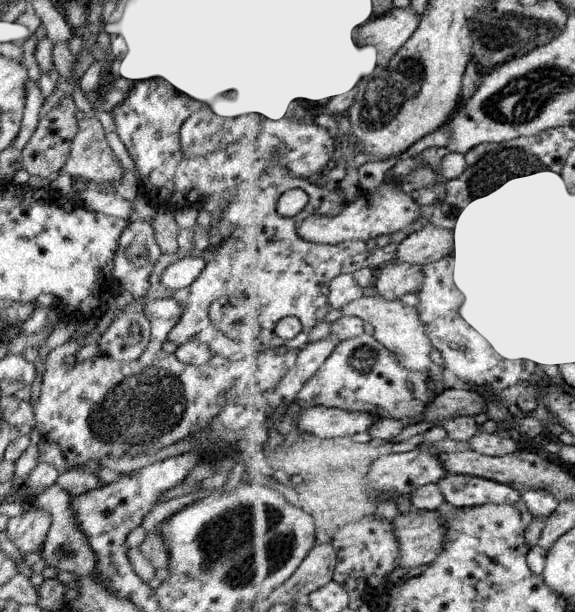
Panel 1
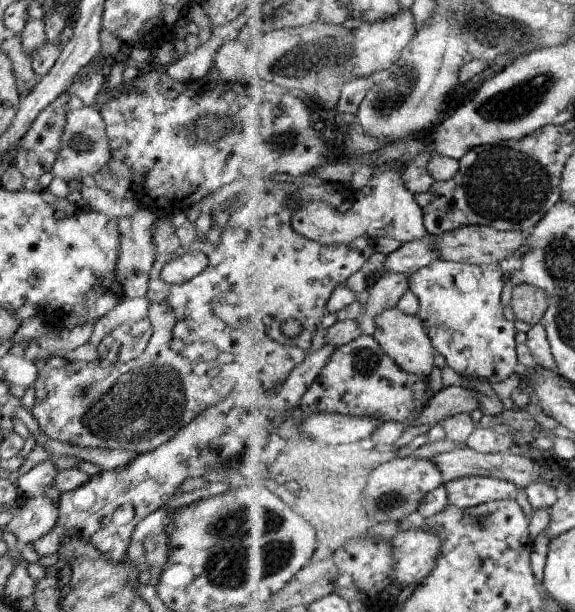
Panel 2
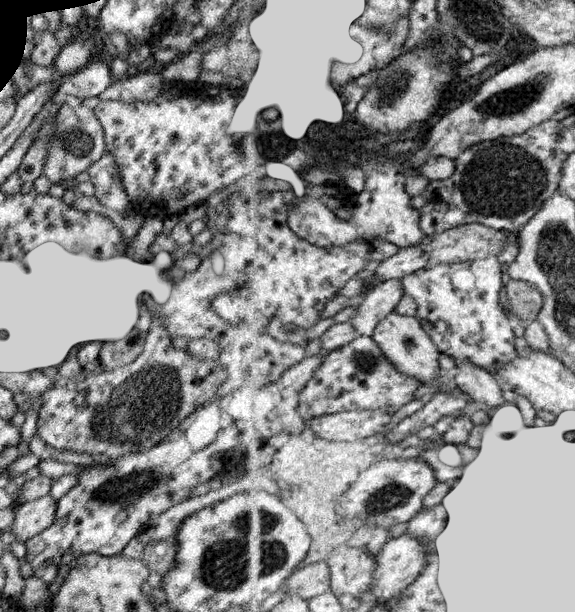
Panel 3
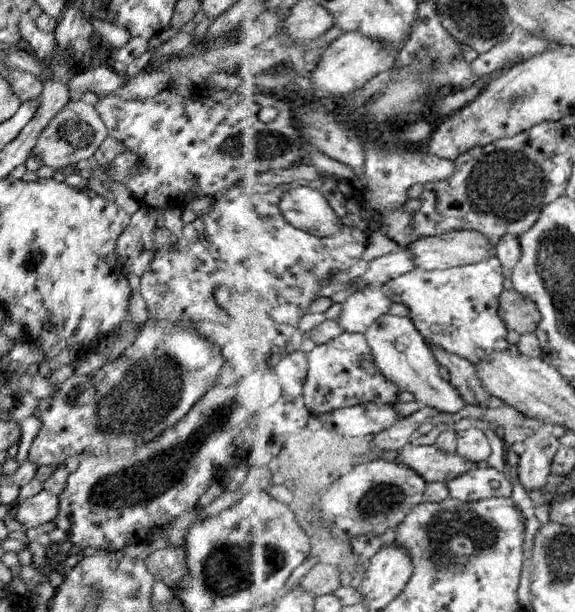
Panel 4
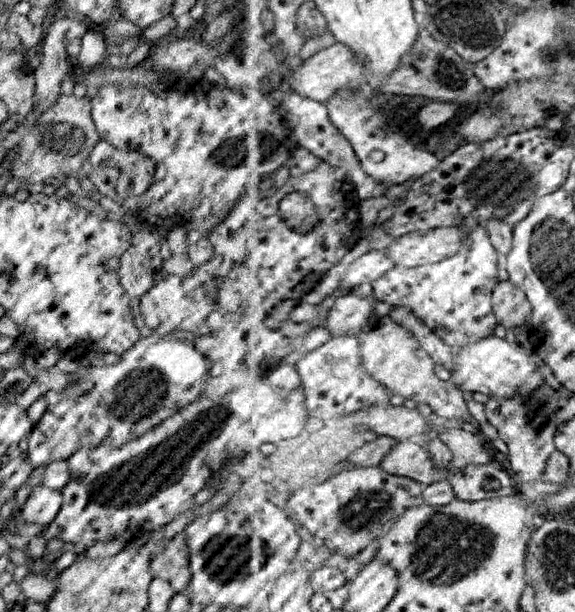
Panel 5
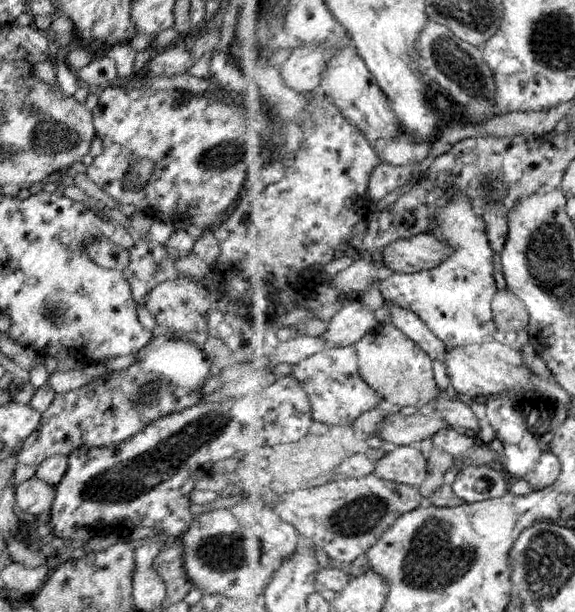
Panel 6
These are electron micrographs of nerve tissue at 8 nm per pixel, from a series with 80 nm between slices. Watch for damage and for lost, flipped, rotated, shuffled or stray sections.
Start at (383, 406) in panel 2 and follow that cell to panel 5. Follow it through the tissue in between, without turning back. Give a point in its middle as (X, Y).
(337, 384)

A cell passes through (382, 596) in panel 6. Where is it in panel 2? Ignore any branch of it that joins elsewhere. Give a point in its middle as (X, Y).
(418, 551)

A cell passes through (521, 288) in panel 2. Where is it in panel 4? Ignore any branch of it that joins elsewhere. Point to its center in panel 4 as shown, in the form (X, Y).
(523, 315)

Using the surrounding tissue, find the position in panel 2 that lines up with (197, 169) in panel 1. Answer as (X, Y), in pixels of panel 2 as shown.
(201, 164)

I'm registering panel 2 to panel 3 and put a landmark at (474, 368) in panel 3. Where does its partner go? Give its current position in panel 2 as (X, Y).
(471, 372)

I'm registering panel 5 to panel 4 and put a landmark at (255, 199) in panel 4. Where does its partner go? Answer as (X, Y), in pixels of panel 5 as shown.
(258, 209)

